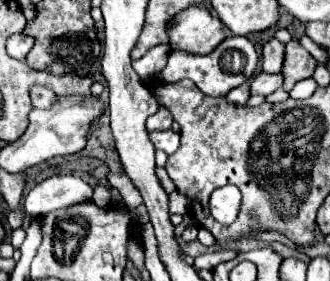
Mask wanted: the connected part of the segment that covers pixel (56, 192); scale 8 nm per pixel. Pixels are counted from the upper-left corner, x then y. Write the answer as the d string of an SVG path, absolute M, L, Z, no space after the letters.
M51 176L29 192L23 208L33 216L47 214L75 204L91 202L91 194L93 188L77 176Z

